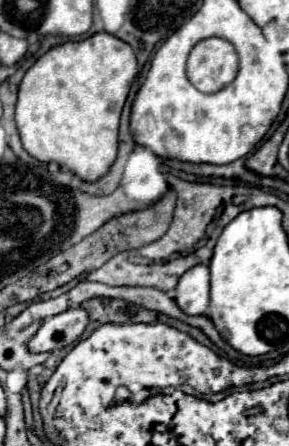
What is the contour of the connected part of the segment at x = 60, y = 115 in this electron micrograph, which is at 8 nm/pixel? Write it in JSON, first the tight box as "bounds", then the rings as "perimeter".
{"bounds":[16,33,136,181],"perimeter":[[[110,33],[52,47],[26,71],[18,87],[16,125],[24,149],[42,163],[56,161],[80,179],[96,181],[116,159],[120,113],[136,75],[132,47]]]}

